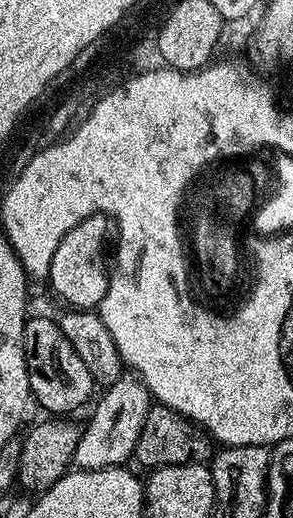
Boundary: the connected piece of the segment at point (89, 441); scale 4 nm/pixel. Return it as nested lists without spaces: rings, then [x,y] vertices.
[[[124,375],[116,379],[106,390],[106,393],[98,401],[98,406],[94,409],[94,414],[90,417],[90,422],[84,425],[81,430],[79,445],[75,449],[73,464],[80,469],[116,469],[127,464],[134,456],[134,448],[140,439],[140,431],[144,427],[144,419],[148,415],[152,398],[146,384],[137,376]]]

